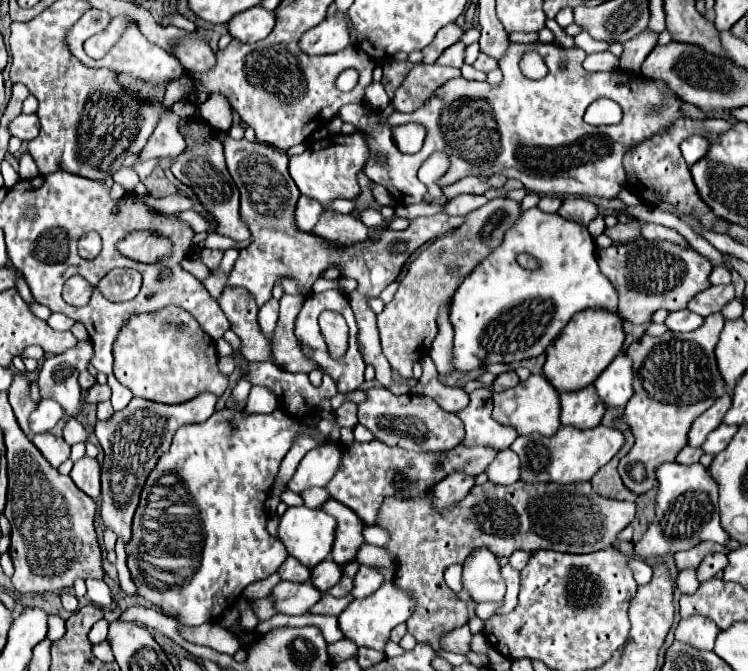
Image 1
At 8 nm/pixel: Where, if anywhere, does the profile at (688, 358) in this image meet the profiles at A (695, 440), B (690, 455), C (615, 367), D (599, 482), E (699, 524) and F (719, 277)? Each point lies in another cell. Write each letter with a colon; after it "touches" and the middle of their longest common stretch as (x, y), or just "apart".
A: touches (701, 414)
B: touches (680, 452)
C: touches (633, 377)
D: touches (627, 486)
E: touches (658, 468)
F: apart

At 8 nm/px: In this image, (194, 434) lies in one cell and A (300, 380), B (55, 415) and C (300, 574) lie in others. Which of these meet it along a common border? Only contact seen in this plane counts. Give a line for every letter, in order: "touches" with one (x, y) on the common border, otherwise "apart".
A: touches (282, 411)
B: apart
C: touches (281, 563)

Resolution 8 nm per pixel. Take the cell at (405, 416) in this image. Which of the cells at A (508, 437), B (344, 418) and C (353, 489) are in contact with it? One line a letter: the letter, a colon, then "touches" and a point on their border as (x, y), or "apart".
A: touches (463, 427)
B: touches (356, 414)
C: touches (415, 451)

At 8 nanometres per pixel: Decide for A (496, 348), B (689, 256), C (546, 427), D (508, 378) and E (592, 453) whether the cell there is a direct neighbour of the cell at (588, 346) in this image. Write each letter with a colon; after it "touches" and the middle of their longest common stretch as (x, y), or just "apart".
A: touches (574, 315)
B: touches (621, 314)
C: touches (551, 381)
D: apart
E: apart

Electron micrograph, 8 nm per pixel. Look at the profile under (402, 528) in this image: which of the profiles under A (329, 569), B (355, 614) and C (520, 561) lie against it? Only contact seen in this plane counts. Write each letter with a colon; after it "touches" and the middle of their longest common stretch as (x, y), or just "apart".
A: apart
B: touches (411, 594)
C: touches (520, 549)

